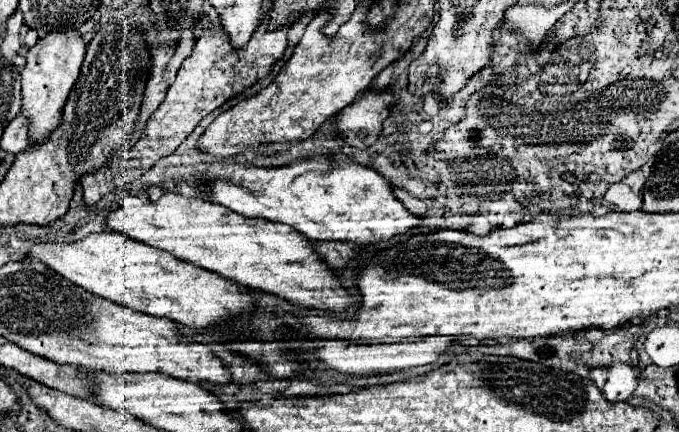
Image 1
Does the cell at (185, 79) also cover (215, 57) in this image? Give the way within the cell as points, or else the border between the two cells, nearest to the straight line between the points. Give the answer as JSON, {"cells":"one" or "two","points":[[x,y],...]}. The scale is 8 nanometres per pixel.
{"cells":"one","points":[[200,65]]}

